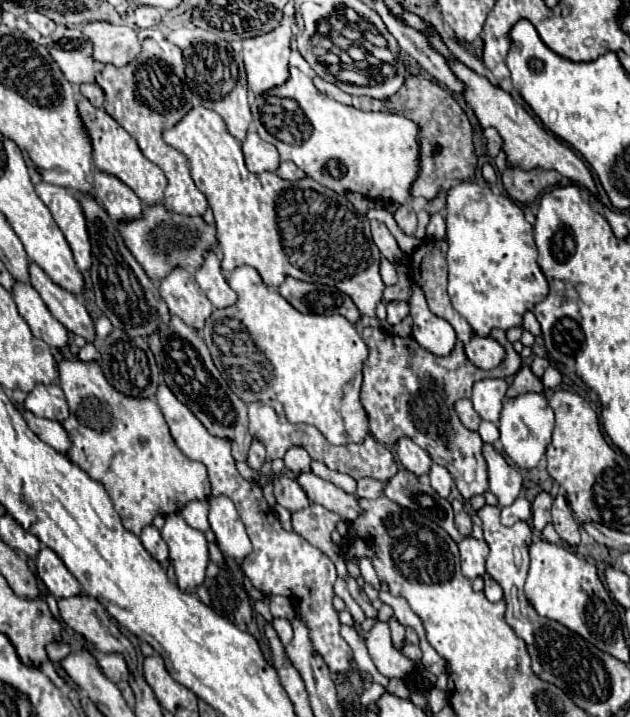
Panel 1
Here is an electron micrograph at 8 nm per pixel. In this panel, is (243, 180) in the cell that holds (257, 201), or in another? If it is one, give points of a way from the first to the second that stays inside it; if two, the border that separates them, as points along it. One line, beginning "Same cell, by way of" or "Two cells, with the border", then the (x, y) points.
Same cell, by way of (252, 192)

